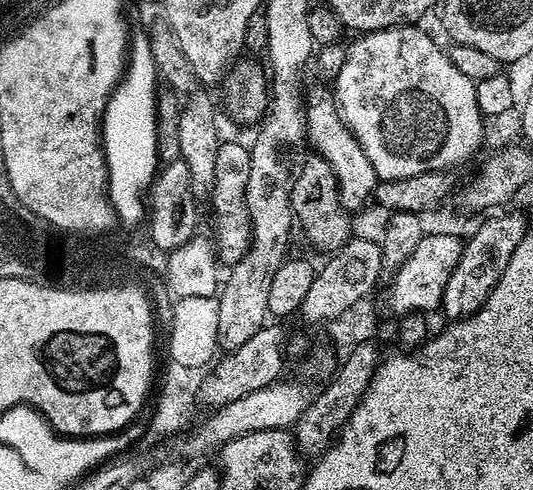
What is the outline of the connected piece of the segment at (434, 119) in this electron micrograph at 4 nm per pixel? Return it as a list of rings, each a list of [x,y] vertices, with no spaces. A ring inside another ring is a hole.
[[[399,25],[389,27],[386,31],[372,31],[355,39],[358,40],[352,45],[349,44],[346,60],[333,80],[335,83],[332,94],[343,119],[346,120],[347,127],[356,137],[356,141],[360,141],[360,149],[364,149],[368,161],[372,161],[372,169],[377,173],[379,180],[407,179],[413,175],[423,175],[426,171],[445,172],[450,169],[446,167],[454,167],[457,163],[464,162],[478,146],[483,146],[484,116],[480,105],[476,105],[476,84],[473,79],[464,77],[464,73],[460,73],[460,69],[456,69],[456,65],[450,60],[449,54],[445,50],[441,51],[438,48],[438,43],[432,36],[425,35],[418,28],[418,25]]]

